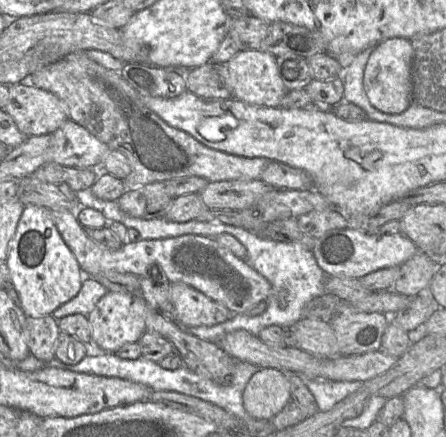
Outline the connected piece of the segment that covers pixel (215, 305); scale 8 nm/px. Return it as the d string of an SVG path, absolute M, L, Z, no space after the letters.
M182 282L171 284L170 301L182 327L212 326L227 321L233 315L222 303Z

